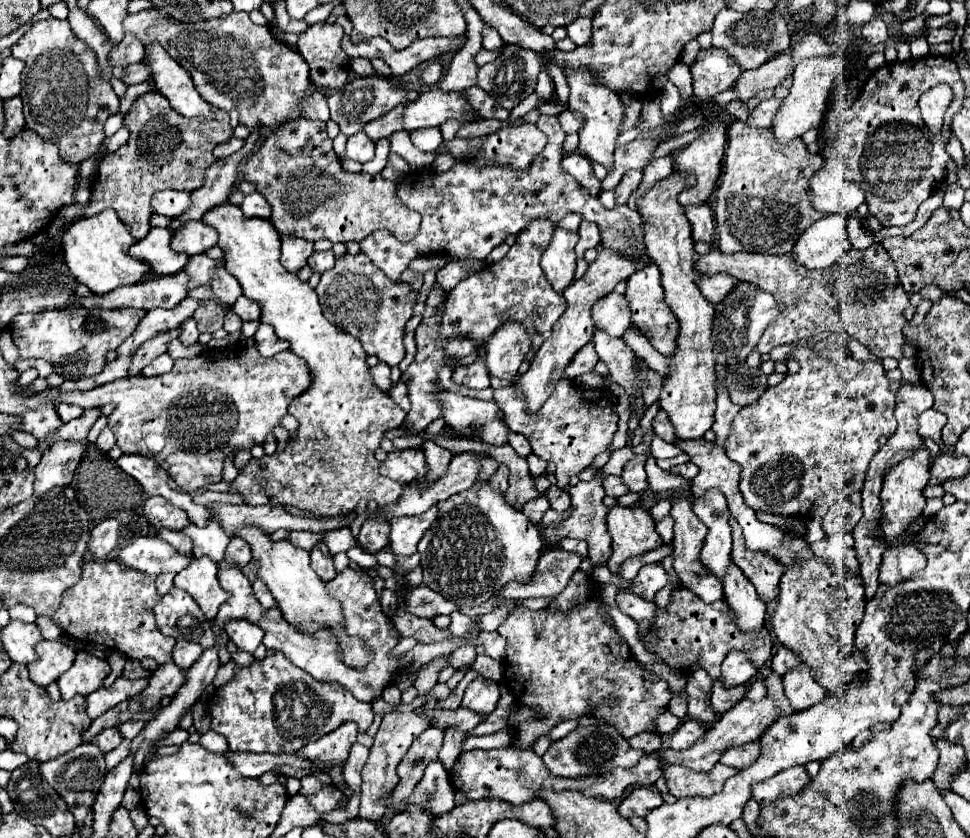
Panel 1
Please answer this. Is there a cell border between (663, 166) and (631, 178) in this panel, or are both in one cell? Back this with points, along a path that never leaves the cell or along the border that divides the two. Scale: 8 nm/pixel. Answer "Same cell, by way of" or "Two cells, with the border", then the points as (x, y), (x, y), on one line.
Two cells, with the border (626, 205), (626, 203), (629, 201), (630, 195), (639, 187), (639, 184), (641, 183), (643, 177), (643, 171)

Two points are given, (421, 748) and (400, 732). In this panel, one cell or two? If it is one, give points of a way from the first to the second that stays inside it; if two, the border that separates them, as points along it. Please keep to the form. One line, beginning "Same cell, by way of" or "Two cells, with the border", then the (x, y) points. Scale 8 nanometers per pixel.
Two cells, with the border (411, 746), (415, 738), (432, 725)

